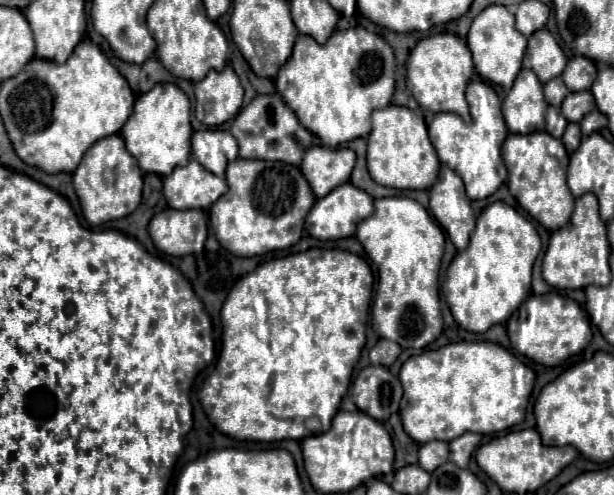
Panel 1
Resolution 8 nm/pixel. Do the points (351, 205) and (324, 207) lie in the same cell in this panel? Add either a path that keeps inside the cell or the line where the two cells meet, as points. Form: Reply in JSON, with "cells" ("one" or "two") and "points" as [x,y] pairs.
{"cells":"one","points":[[334,215]]}

